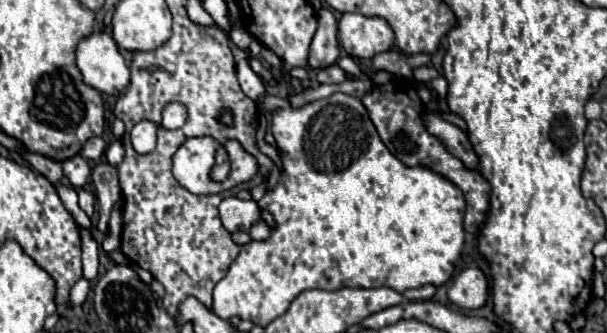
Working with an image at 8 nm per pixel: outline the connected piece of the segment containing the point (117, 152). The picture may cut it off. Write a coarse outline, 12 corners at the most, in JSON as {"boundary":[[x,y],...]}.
{"boundary":[[115,141],[107,149],[107,163],[123,161],[123,145]]}

